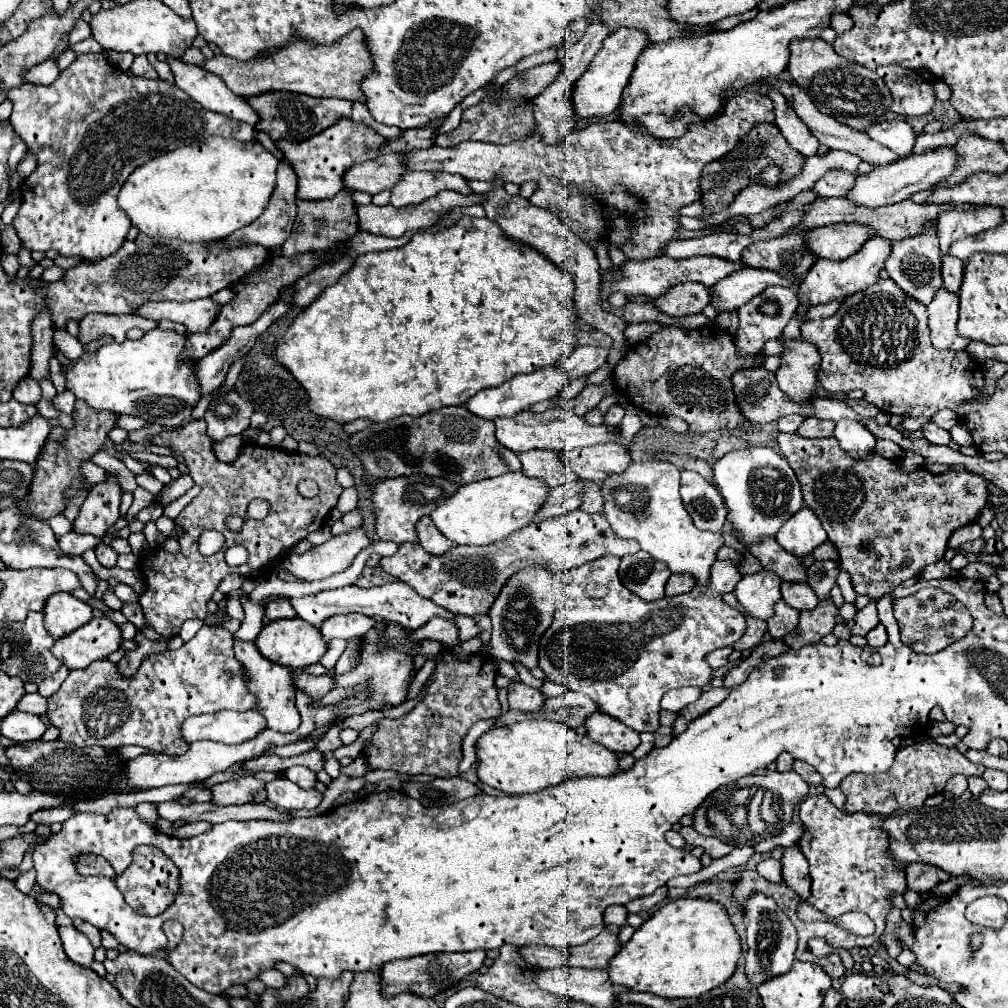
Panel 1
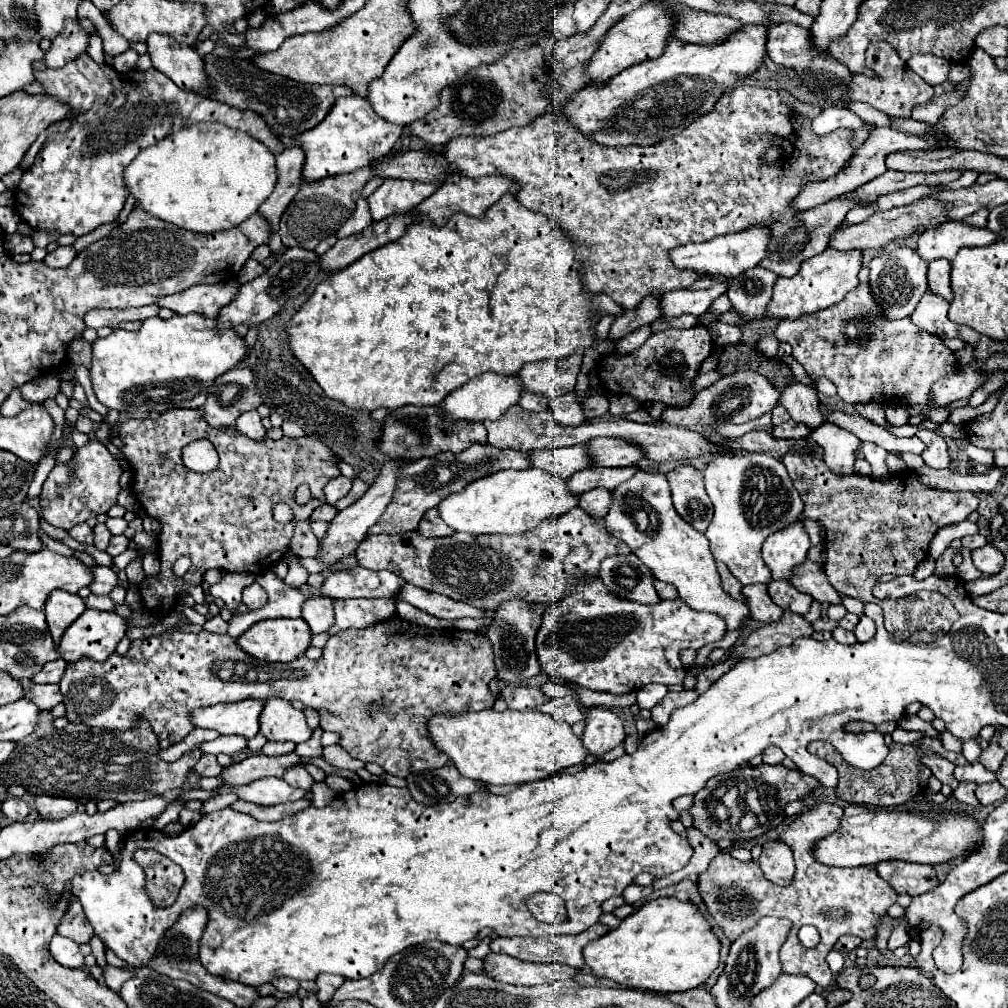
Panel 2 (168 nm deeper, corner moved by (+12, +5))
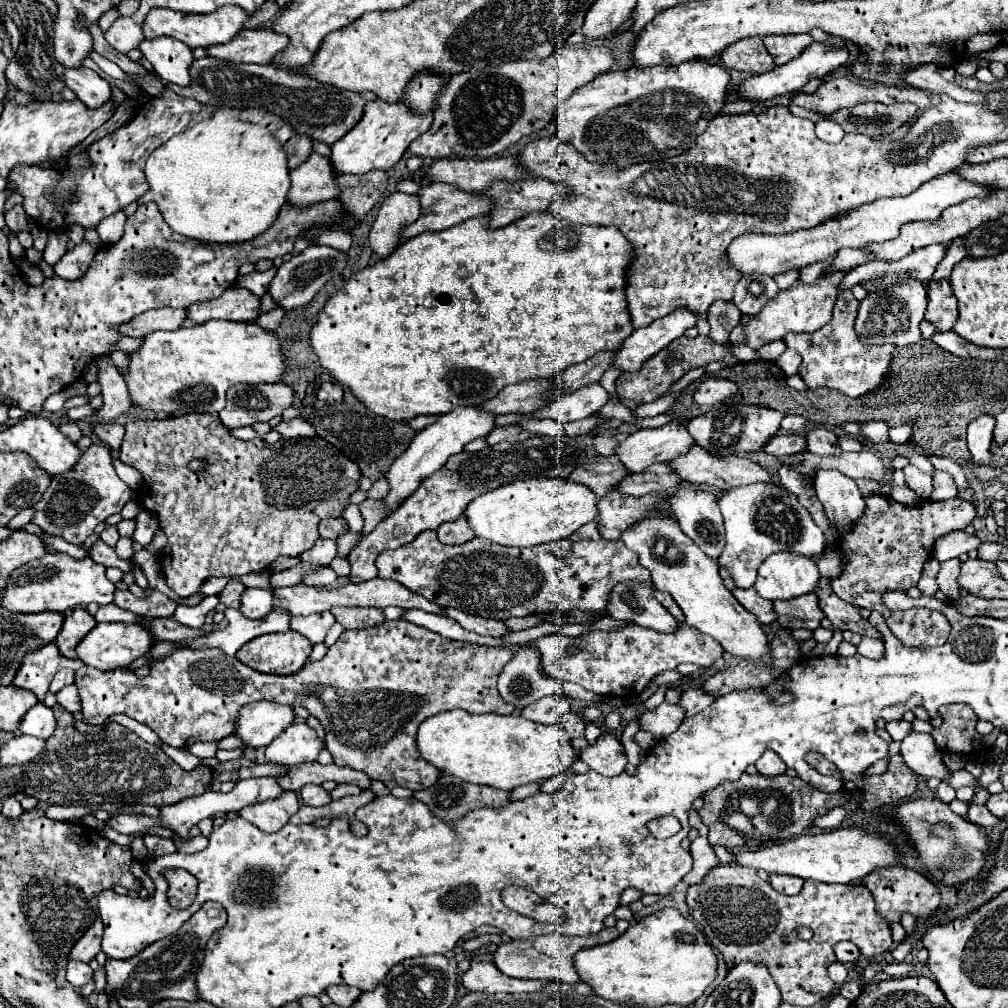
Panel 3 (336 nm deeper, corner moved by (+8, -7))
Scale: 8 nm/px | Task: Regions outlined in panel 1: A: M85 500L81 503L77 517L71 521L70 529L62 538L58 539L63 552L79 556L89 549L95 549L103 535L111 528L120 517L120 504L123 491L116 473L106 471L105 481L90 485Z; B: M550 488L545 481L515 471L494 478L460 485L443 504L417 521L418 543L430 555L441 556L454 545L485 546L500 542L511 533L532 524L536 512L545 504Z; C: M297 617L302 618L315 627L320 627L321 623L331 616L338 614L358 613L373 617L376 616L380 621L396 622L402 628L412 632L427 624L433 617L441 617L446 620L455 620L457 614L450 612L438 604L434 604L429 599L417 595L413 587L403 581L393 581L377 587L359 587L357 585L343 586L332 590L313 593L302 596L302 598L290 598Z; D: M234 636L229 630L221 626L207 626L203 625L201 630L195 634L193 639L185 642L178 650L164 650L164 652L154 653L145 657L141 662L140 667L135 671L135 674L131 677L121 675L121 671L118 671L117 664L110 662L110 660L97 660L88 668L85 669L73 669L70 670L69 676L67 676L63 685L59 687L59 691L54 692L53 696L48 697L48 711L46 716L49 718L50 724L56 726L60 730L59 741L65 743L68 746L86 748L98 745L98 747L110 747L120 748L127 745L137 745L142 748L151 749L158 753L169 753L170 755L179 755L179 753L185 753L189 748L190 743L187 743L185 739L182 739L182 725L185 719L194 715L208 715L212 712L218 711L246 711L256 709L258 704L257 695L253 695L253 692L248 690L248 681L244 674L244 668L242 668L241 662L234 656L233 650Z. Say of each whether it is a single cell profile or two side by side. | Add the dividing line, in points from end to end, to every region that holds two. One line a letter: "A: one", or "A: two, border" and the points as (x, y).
A: two, border (69, 530), (83, 534), (89, 533), (101, 538)
B: two, border (430, 516), (435, 526), (454, 544)
C: one
D: one

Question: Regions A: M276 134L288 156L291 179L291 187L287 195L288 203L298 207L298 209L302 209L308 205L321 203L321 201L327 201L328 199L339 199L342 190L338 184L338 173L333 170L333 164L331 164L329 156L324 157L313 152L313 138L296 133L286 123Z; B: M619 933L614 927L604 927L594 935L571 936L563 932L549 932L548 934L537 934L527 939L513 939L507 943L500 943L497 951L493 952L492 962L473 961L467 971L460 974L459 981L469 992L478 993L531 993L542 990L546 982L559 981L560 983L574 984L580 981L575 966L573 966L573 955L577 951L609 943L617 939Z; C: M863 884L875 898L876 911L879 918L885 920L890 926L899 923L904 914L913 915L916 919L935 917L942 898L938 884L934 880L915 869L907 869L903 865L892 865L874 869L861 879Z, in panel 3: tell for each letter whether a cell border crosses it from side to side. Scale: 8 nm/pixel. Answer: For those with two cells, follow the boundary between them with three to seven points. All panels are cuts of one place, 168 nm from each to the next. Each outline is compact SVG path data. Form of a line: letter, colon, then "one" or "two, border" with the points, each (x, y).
A: two, border (313, 152), (302, 163), (290, 170)
B: two, border (492, 961), (499, 970), (509, 976), (523, 979), (538, 979), (544, 983)
C: one

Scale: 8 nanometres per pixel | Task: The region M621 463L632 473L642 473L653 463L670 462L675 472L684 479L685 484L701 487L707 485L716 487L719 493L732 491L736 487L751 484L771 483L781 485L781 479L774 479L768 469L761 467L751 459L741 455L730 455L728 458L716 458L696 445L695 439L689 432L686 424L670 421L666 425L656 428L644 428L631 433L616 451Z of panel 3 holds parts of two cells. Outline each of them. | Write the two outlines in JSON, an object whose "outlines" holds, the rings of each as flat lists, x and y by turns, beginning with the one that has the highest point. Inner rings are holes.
{"outlines":[[[670,421,660,427,631,433,617,448,616,457,629,472,642,473,653,463,667,463,686,455,695,444,686,424]],[[696,444,691,447,691,450,686,455,680,455,675,460,670,461,675,472,684,479,685,484,701,487,707,485,716,487,719,493,732,491,736,487,749,486,751,484,771,483,781,485,781,479,774,479,772,473,768,469,761,467,751,459,741,455,730,455,728,458,716,458,710,455,707,451,701,450]]]}

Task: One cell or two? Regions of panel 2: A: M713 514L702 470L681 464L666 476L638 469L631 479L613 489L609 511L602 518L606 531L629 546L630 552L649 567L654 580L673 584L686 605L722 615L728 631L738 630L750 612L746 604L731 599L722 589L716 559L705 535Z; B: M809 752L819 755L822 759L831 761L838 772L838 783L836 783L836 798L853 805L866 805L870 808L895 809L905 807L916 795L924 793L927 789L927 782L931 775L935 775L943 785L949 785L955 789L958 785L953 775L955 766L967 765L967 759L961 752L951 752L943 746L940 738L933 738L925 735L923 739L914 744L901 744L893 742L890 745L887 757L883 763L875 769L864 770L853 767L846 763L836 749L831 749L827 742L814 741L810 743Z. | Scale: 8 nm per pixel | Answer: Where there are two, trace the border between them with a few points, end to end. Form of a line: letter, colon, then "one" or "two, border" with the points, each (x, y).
A: two, border (666, 476), (674, 509), (704, 534)
B: two, border (955, 765), (947, 758), (937, 754), (926, 755), (921, 761), (932, 774)

